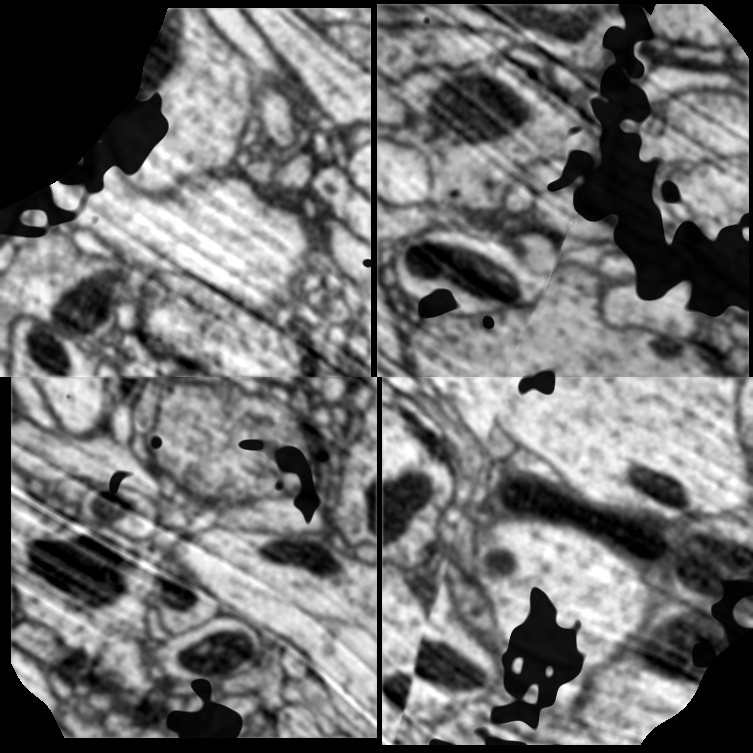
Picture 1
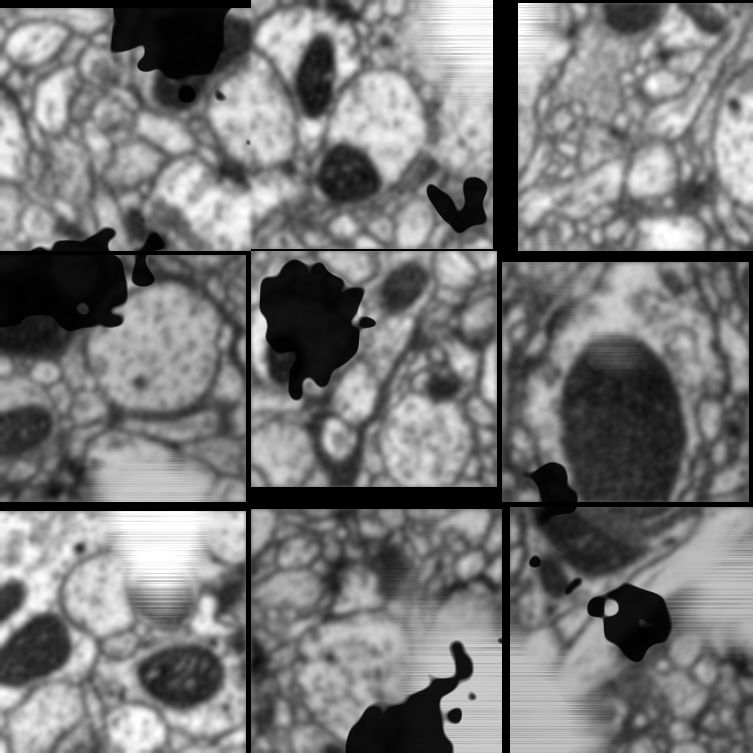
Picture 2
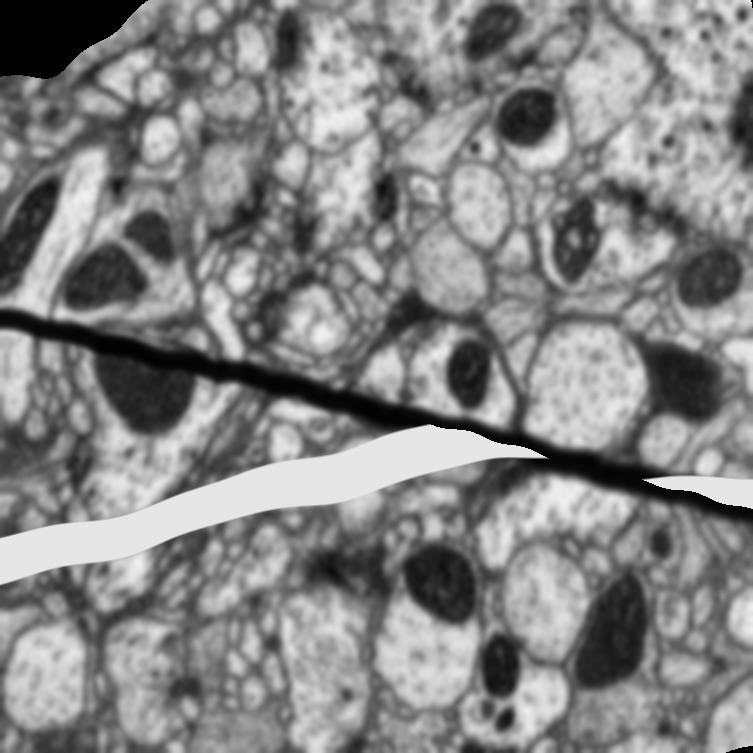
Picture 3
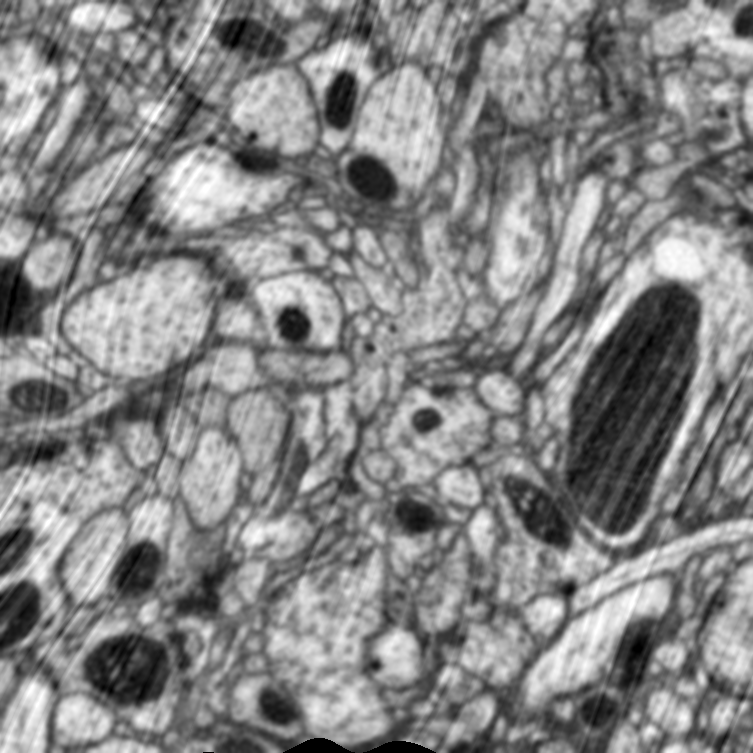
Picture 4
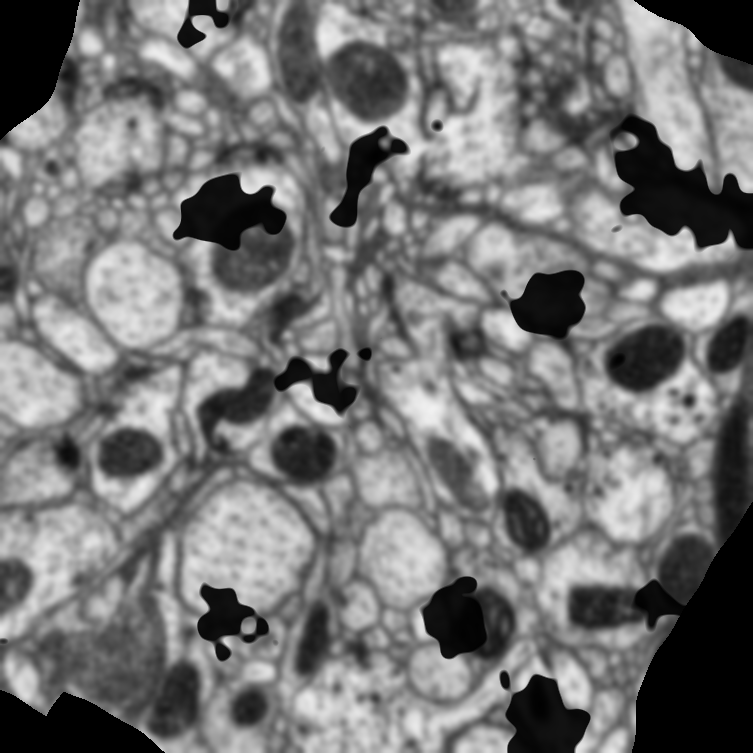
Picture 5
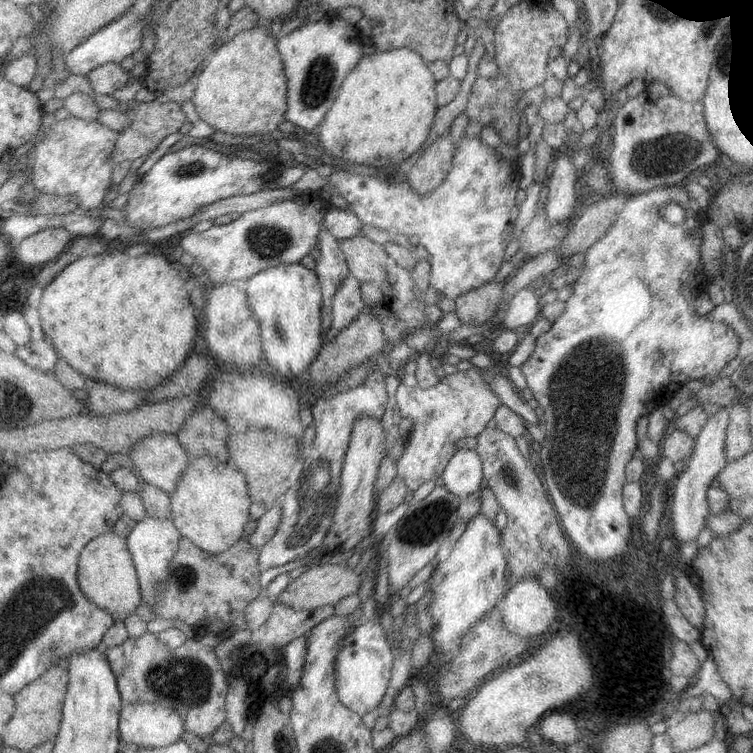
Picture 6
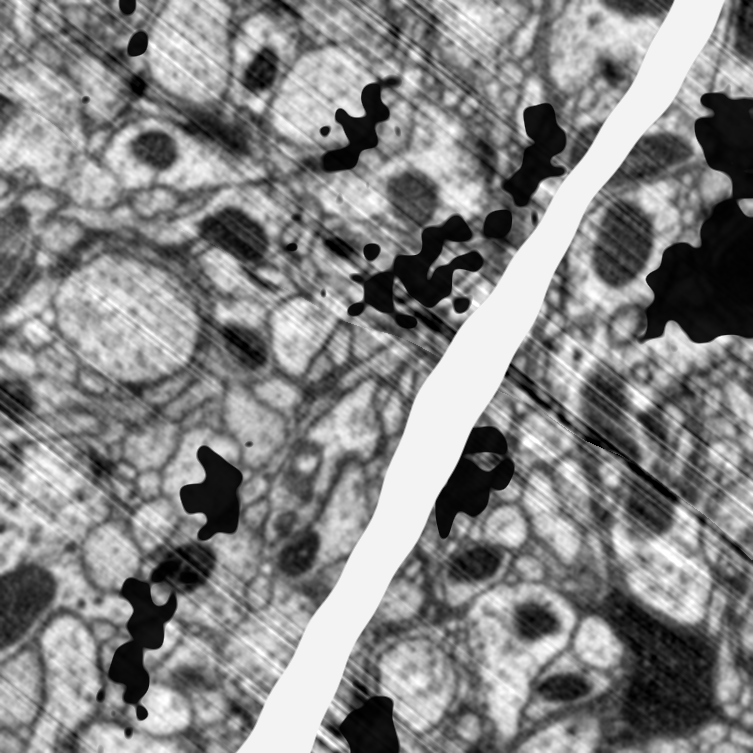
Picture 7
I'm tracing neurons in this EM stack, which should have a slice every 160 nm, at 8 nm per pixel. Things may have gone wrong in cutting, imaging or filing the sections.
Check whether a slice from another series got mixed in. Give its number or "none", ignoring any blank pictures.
1

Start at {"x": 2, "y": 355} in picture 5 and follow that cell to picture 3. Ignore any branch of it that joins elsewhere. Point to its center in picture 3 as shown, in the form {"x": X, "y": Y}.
{"x": 551, "y": 607}

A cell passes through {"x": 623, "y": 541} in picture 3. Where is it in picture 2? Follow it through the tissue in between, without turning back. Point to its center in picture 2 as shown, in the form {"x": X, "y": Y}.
{"x": 135, "y": 161}

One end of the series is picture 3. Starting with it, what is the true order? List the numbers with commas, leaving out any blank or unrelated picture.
3, 2, 4, 6, 7, 5

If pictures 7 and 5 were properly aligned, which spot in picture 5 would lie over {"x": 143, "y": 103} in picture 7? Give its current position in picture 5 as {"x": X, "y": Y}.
{"x": 76, "y": 447}

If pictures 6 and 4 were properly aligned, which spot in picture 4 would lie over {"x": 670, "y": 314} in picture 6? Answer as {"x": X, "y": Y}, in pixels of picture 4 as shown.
{"x": 726, "y": 268}

